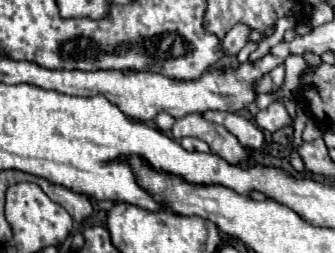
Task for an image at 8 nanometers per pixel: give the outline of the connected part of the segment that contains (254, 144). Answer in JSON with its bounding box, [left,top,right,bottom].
[203,111,264,148]

